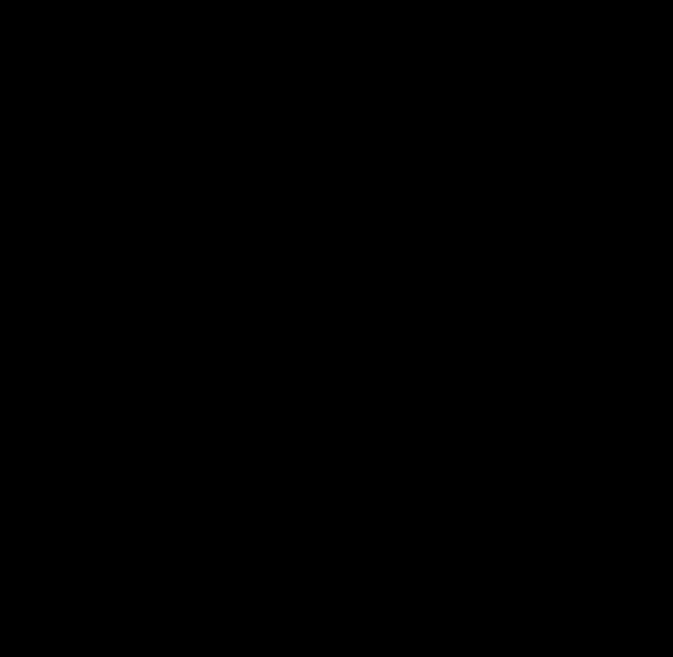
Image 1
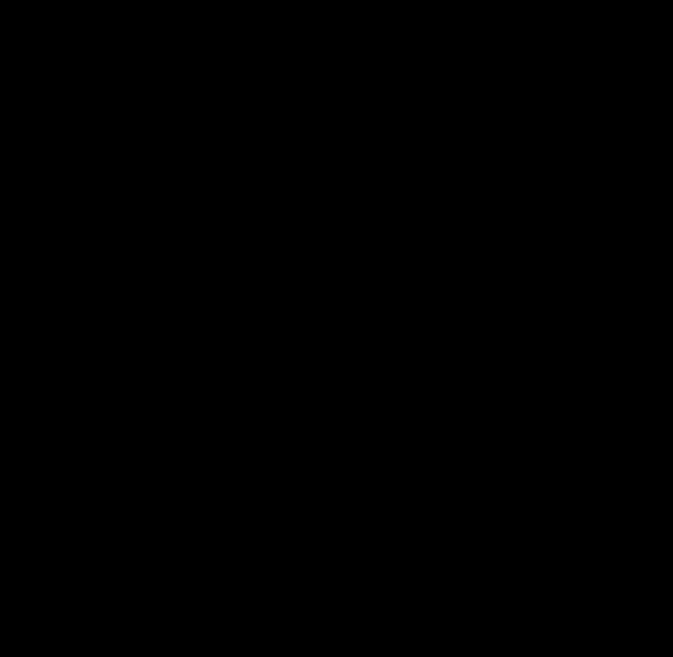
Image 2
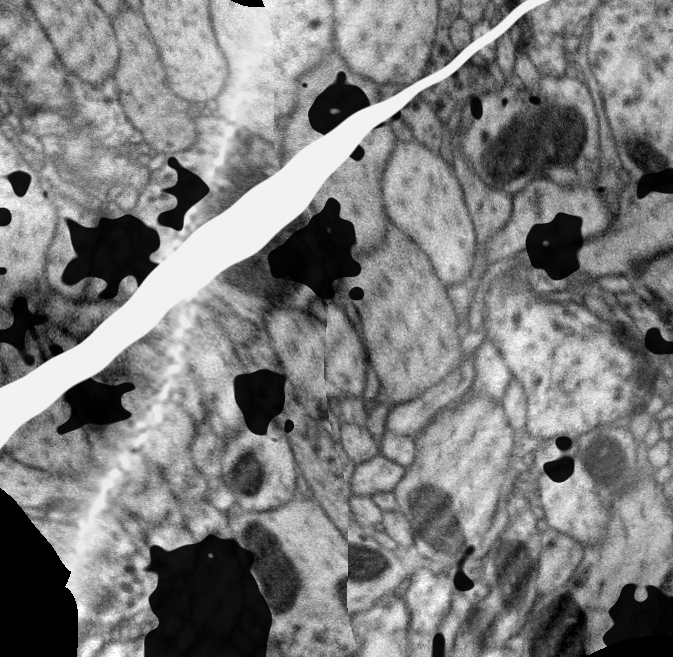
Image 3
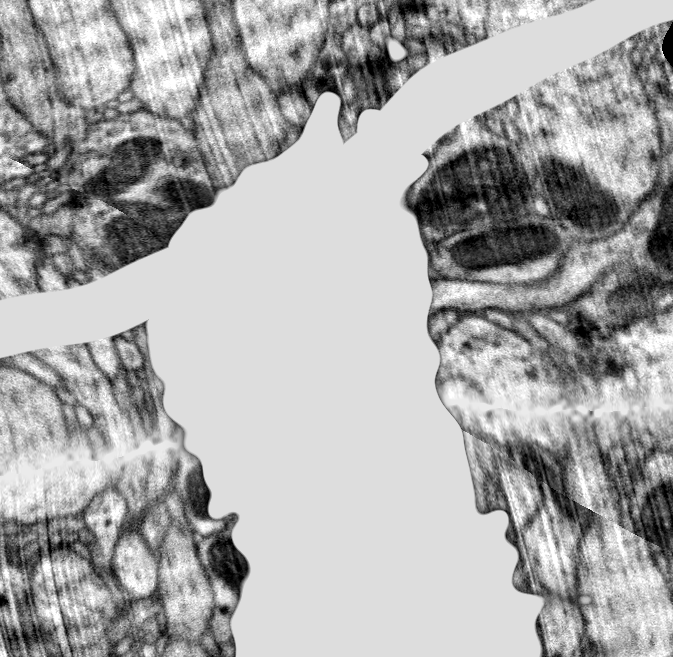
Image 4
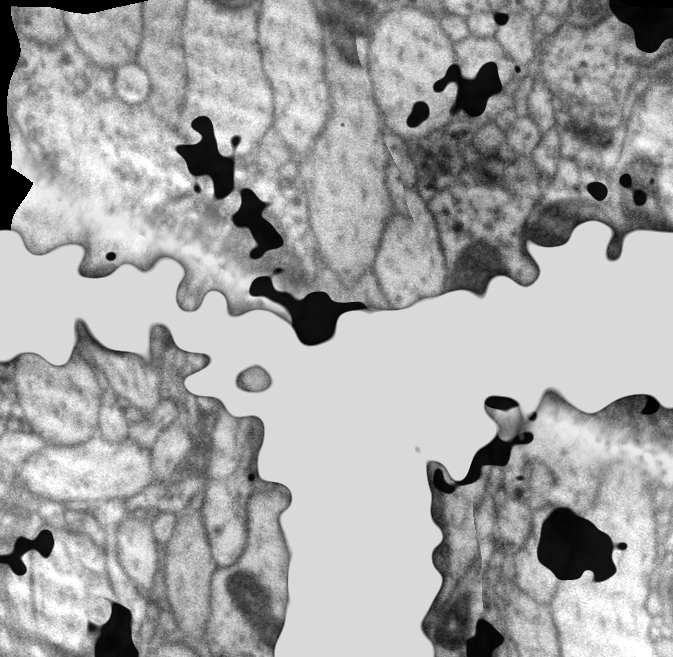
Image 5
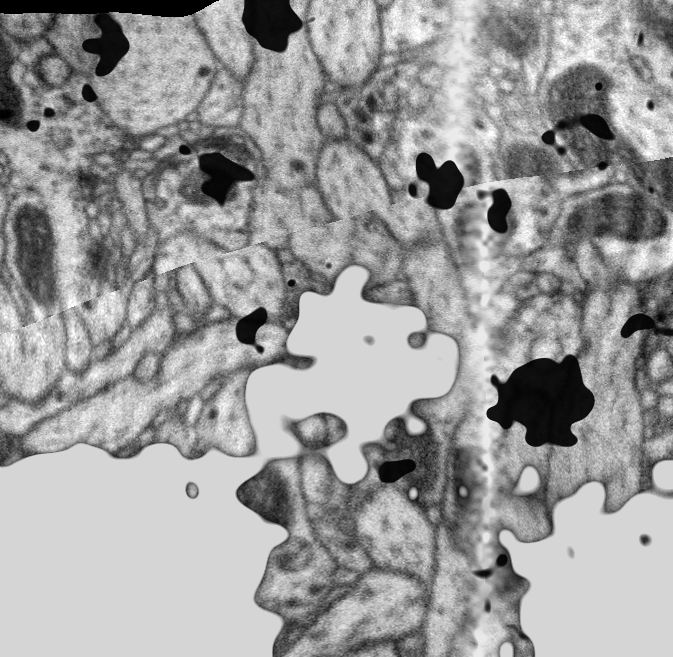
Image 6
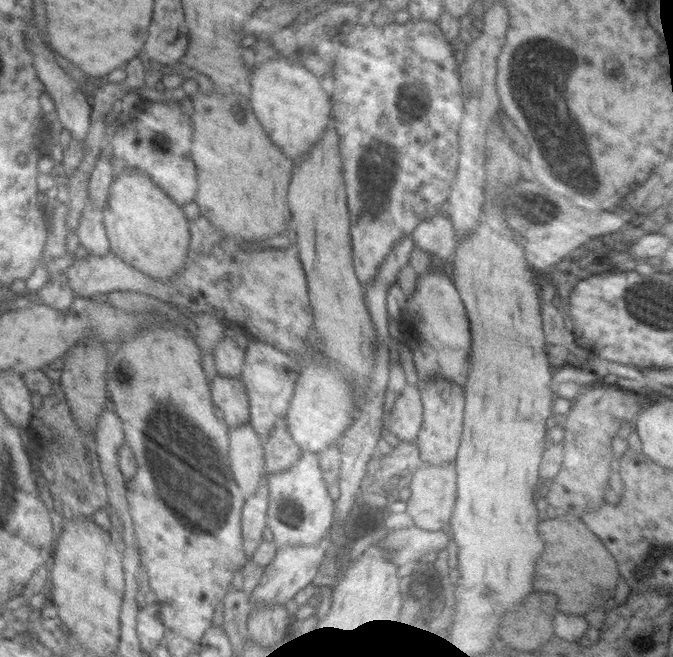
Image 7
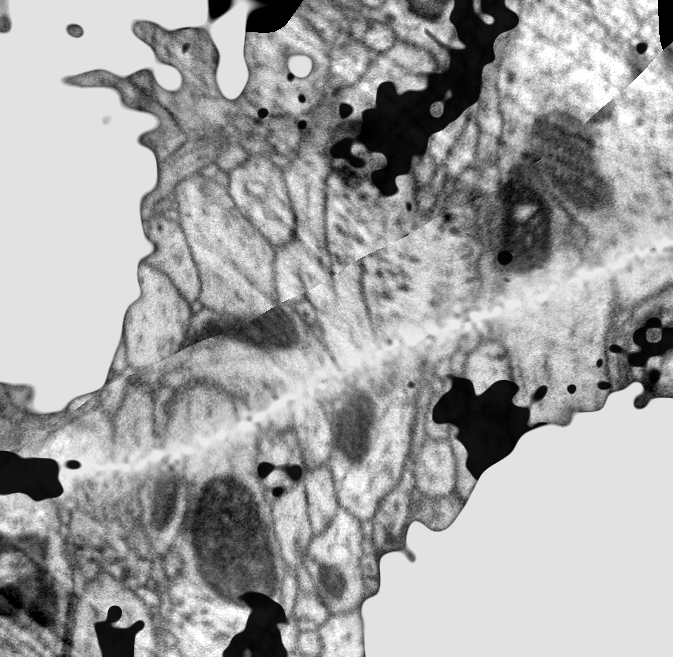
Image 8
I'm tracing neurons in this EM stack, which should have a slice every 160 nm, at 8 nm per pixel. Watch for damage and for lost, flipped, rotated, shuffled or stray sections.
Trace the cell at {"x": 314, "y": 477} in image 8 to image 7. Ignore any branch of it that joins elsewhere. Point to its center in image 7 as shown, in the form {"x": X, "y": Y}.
{"x": 280, "y": 452}

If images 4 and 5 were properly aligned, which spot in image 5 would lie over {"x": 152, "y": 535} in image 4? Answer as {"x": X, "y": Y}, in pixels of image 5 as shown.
{"x": 161, "y": 548}

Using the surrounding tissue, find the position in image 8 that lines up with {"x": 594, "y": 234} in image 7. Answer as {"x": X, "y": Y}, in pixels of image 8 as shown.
{"x": 662, "y": 286}

